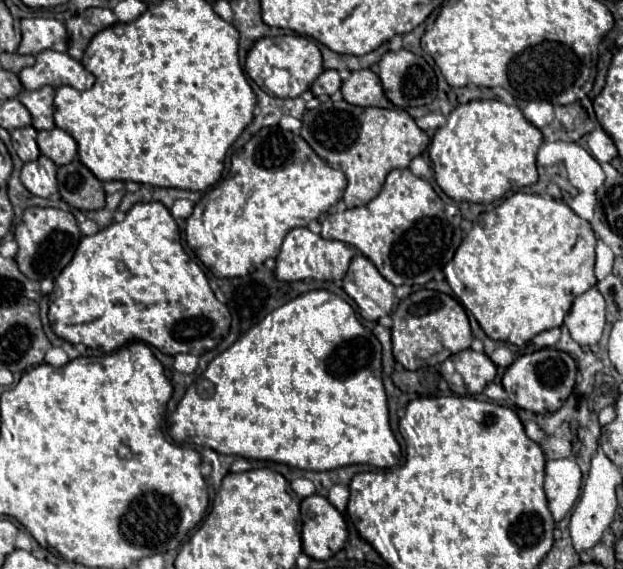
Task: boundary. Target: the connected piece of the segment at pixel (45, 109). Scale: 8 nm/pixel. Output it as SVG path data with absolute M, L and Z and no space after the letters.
M43 86L39 90L23 90L19 94L19 100L25 104L25 108L33 116L35 130L55 128L55 124L53 124L53 96L55 96L55 90L51 86Z

